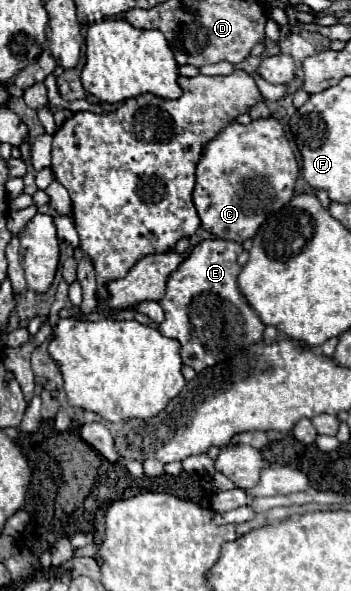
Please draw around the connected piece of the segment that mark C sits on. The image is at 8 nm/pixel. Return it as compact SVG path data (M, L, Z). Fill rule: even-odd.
M264 118L250 124L232 124L224 128L212 142L206 144L206 152L200 158L196 168L196 186L194 186L194 204L202 220L202 228L218 238L244 242L254 238L260 224L276 210L280 210L294 194L294 184L298 178L298 162L286 140L284 128L276 118Z

